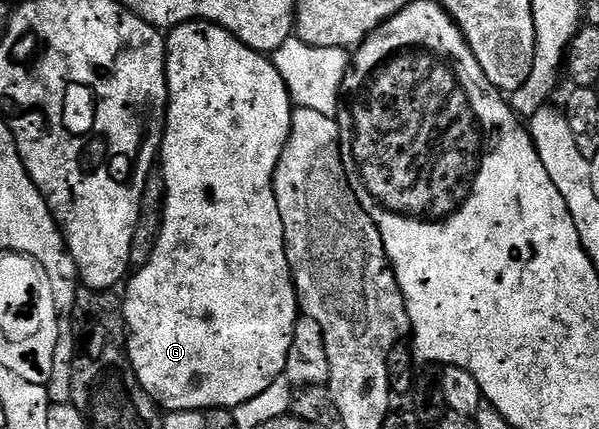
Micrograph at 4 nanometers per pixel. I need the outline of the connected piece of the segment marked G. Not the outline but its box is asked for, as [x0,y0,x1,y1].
[124,20,299,412]

